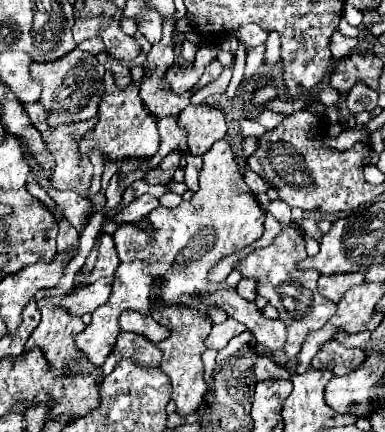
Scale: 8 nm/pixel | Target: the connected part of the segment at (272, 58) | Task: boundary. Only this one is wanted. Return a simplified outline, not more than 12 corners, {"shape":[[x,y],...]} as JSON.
{"shape":[[270,32],[264,64],[280,60],[280,34]]}

